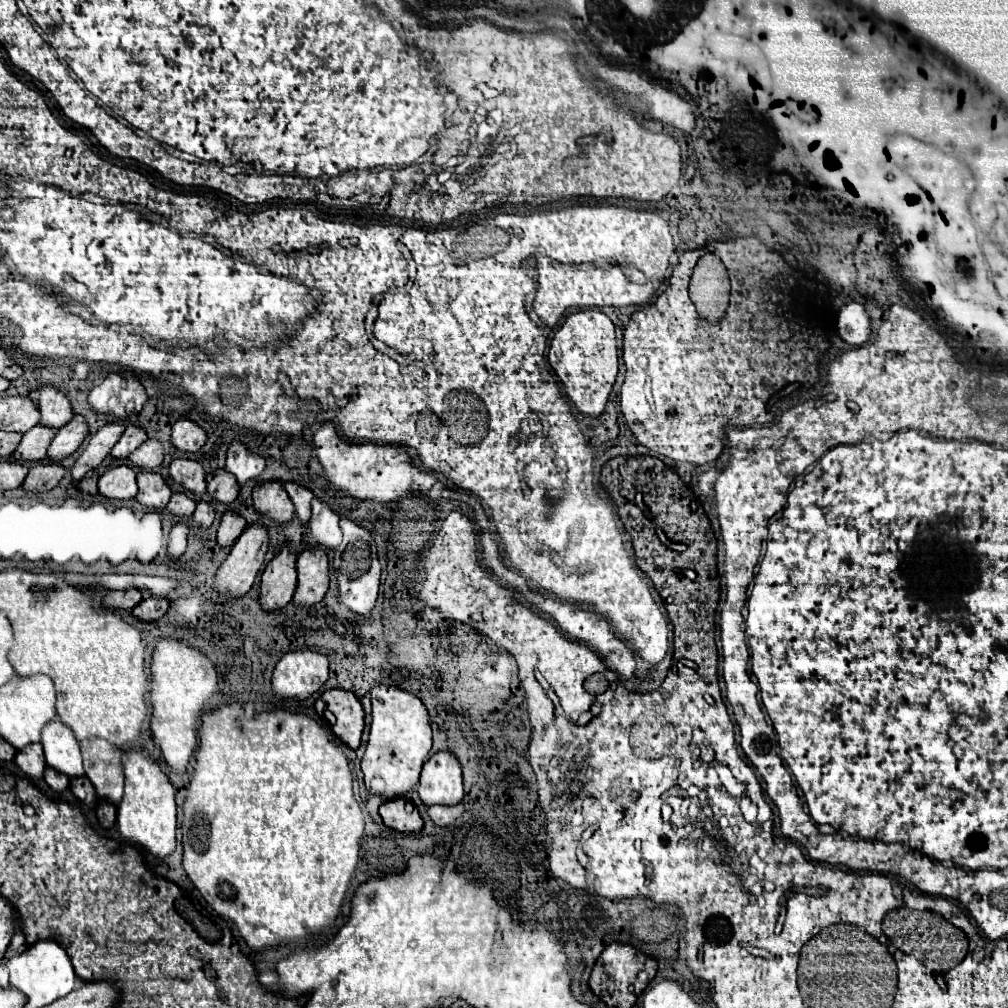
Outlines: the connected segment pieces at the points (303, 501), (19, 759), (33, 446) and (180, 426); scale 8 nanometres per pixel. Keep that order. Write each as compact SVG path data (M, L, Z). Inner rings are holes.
M286 482L284 484L284 488L286 488L286 492L288 492L288 496L292 498L292 502L294 502L294 506L296 506L296 516L306 524L308 520L310 520L310 512L312 512L312 492L308 490L308 488L304 488L304 486L298 486L298 484L294 484L294 482Z
M28 744L22 752L16 752L14 762L26 776L40 778L46 768L46 760L42 760L42 744Z
M44 424L30 428L22 436L22 442L18 444L16 452L12 454L12 460L16 460L16 462L40 462L40 460L44 460L46 450L56 434L58 434L56 428L46 428Z
M180 418L172 428L172 444L184 452L198 452L206 444L206 432L196 422Z

